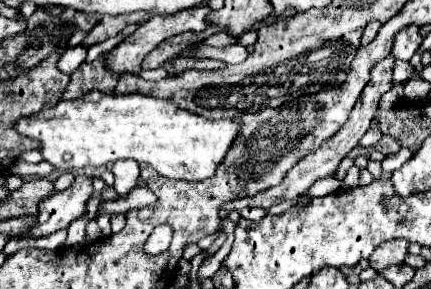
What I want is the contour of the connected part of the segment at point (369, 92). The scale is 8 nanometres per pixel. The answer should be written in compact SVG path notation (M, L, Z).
M393 55L385 57L385 61L379 61L375 67L373 67L373 73L371 73L371 81L365 85L361 97L357 99L351 115L349 115L349 121L333 135L329 137L329 141L325 141L317 151L305 155L297 165L293 165L293 169L285 175L285 181L281 181L281 185L275 185L275 187L269 187L261 193L257 193L255 197L243 197L243 199L235 199L235 201L229 201L225 205L221 205L221 209L225 211L241 211L243 207L261 207L261 209L269 209L271 205L277 205L281 201L287 201L287 199L295 199L299 195L303 195L317 179L321 177L327 177L327 175L333 175L339 167L339 163L343 161L343 157L347 157L347 153L351 149L357 147L359 139L365 135L365 131L369 129L369 123L375 115L375 109L379 105L379 99L383 93L387 93L391 87L393 87Z

